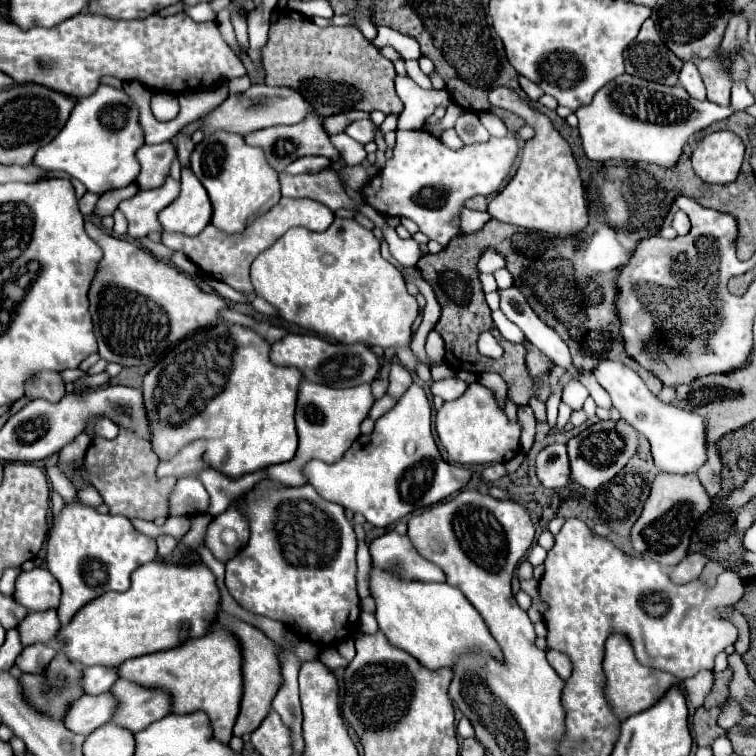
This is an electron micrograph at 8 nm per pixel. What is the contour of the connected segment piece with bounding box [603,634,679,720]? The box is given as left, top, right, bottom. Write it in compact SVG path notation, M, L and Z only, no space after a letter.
M611 634L607 638L607 650L605 650L605 660L603 660L603 668L605 668L605 676L607 676L607 686L605 686L605 694L609 698L609 702L615 708L615 714L621 716L621 720L629 718L631 714L643 712L649 706L653 706L673 684L679 684L679 680L673 674L661 672L657 668L649 668L639 664L639 660L635 658L631 640L625 634Z

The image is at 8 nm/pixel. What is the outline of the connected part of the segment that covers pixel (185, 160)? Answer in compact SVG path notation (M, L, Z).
M183 132L177 134L177 150L179 150L179 162L181 162L181 166L189 164L189 156L193 152L193 146L195 144L193 144L189 134L183 134Z

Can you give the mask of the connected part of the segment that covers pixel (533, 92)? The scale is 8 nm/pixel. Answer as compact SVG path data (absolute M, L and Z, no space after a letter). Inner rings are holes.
M519 76L519 84L521 84L521 88L527 92L527 96L529 96L531 100L539 100L539 98L543 96L543 90L541 90L535 82L527 80L525 76Z

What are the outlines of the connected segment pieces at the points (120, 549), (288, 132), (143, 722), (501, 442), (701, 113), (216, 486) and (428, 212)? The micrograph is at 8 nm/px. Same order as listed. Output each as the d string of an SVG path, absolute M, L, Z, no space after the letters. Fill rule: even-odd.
M79 500L65 506L49 530L47 568L61 584L61 606L57 608L61 626L67 626L75 612L109 590L127 590L131 572L157 558L157 542L133 528L125 516L99 514Z
M311 112L299 124L291 124L291 126L269 126L269 128L251 132L249 136L245 136L245 142L251 144L251 146L261 146L265 150L265 156L267 156L269 164L277 172L283 172L293 160L297 160L301 156L327 156L331 160L341 160L339 152L333 148L333 144L329 140L329 134L323 128L323 118L317 116L315 112Z
M119 678L113 684L111 692L119 698L119 710L111 722L131 732L145 730L149 724L171 714L173 700L165 690L145 688L137 682Z
M479 382L471 384L467 392L453 402L445 402L443 408L437 410L435 420L437 436L449 458L457 464L493 464L507 462L519 452L519 434L521 426L509 422L505 412L497 406L495 396L489 388L483 388Z
M621 74L605 84L585 108L575 110L589 160L629 160L675 166L689 136L733 114L731 106L691 98L681 86L663 86Z
M209 468L209 470L203 470L199 476L201 476L201 482L203 482L205 490L211 496L209 514L217 516L231 506L235 496L241 496L241 494L249 492L249 488L253 488L255 484L265 480L267 470L257 470L253 474L245 474L243 478L229 478L225 474Z
M397 130L393 158L387 160L385 168L369 180L361 194L377 212L385 216L411 218L419 224L423 234L427 234L431 240L437 240L441 246L447 246L455 236L461 234L459 214L463 202L473 196L495 194L509 176L517 154L519 140L513 132L503 138L489 138L481 144L451 150L427 130Z

